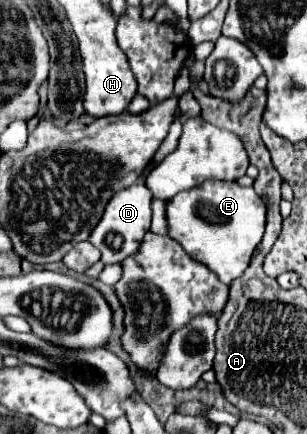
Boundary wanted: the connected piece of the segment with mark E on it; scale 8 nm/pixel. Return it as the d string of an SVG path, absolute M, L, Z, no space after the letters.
M206 180L204 184L178 192L166 202L168 236L174 238L190 258L206 264L224 284L238 278L260 244L266 224L266 204L254 192L238 182Z

